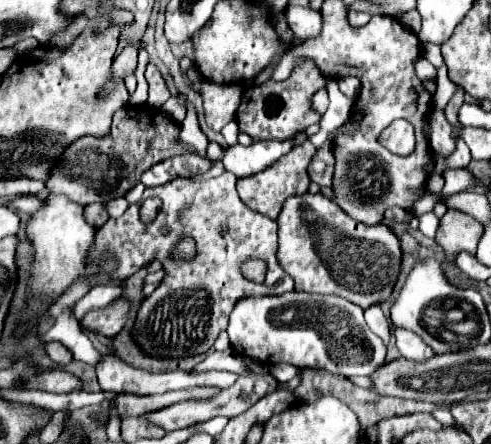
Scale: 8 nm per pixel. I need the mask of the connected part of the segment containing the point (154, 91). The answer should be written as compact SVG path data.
M147 64L145 78L149 82L149 102L147 104L155 106L155 108L161 108L169 100L169 90L165 86L165 80L161 78L159 70L153 64Z

